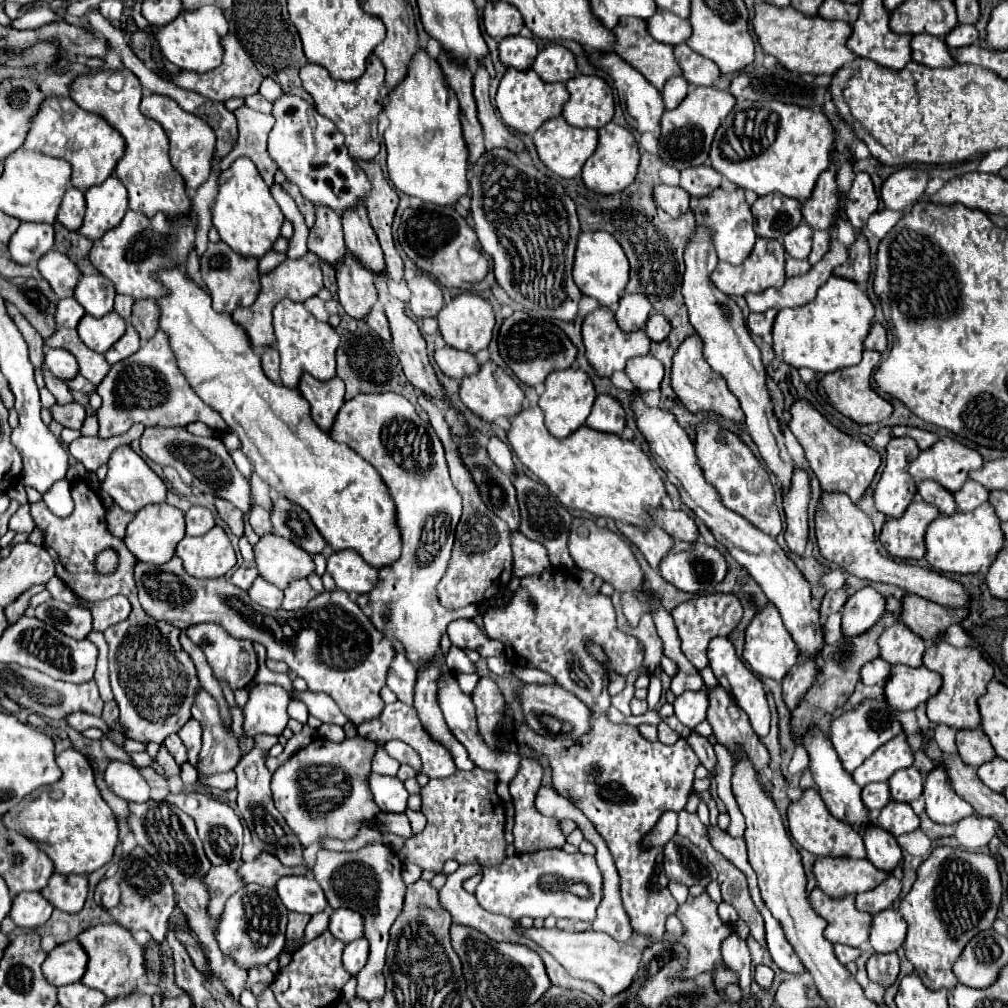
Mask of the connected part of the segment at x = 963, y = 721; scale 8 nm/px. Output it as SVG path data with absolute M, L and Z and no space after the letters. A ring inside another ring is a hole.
M941 640L935 646L929 646L923 656L923 664L939 672L943 676L943 686L941 690L927 702L927 716L935 724L947 724L957 730L961 728L979 728L981 726L981 714L977 700L987 692L987 684L993 678L993 666L983 658L983 654L977 648L965 646L957 648Z

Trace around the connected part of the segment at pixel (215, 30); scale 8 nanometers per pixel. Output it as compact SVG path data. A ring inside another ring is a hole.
M201 6L193 12L183 12L179 18L175 18L171 24L159 28L157 42L161 46L163 56L179 66L181 70L193 70L193 72L209 72L217 68L223 60L223 46L221 38L227 34L227 20L223 16L223 10L217 6Z

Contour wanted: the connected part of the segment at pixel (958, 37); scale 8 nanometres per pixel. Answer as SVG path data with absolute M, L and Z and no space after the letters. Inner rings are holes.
M959 24L951 34L947 34L945 42L949 48L961 48L961 46L969 46L975 44L979 40L979 32L975 26L969 24Z

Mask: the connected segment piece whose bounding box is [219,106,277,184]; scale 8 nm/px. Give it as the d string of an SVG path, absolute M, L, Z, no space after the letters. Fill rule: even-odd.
M241 106L237 110L237 124L239 124L239 138L237 146L229 156L221 160L221 170L229 168L239 156L247 156L255 162L259 174L267 184L273 184L273 176L277 172L275 160L267 152L267 134L273 128L275 118L271 114L263 114L257 110L251 110L247 106Z

